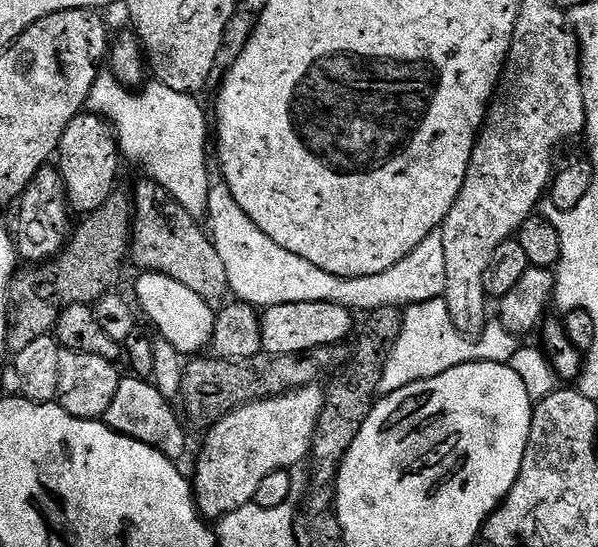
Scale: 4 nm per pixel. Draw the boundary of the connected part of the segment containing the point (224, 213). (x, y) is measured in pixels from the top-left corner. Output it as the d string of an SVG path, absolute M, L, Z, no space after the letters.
M224 184L210 185L207 208L207 230L223 260L223 268L227 268L232 297L251 306L268 308L296 302L330 302L345 306L351 312L368 312L388 306L404 308L423 304L442 297L447 288L447 256L439 232L429 234L423 244L403 256L399 264L391 264L387 272L362 278L340 278L323 272L323 268L315 268L315 264L303 260L303 256L295 256L295 252L287 252L287 248L279 248L279 244L235 204L235 196L231 196Z

